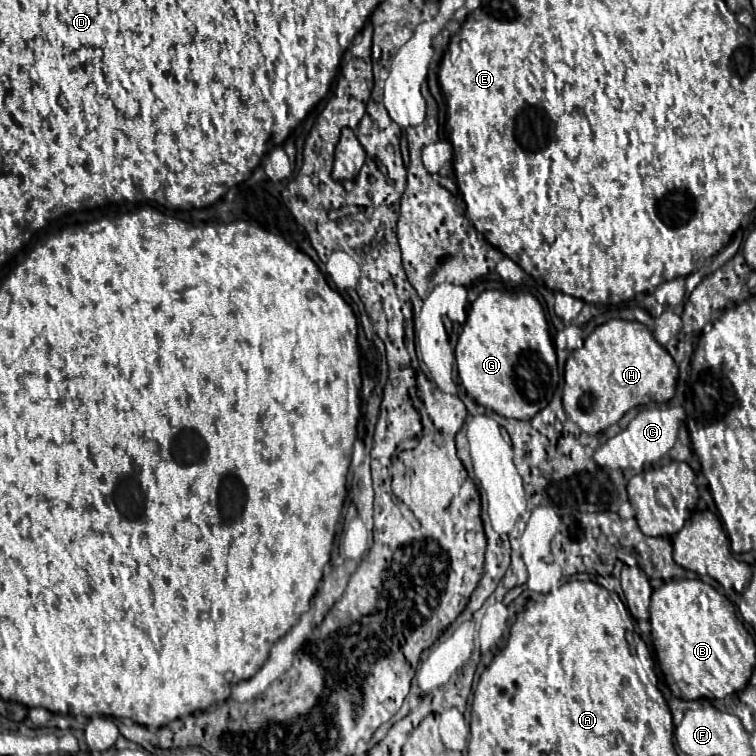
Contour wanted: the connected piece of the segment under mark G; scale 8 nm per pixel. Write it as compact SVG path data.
M491 289L483 291L475 303L471 303L467 321L459 335L455 347L457 359L457 375L467 389L467 393L485 409L495 411L503 417L513 419L531 419L535 417L553 397L559 385L559 371L557 371L557 357L553 349L553 341L547 327L547 317L543 313L541 303L531 293L515 293L507 295L503 291Z

